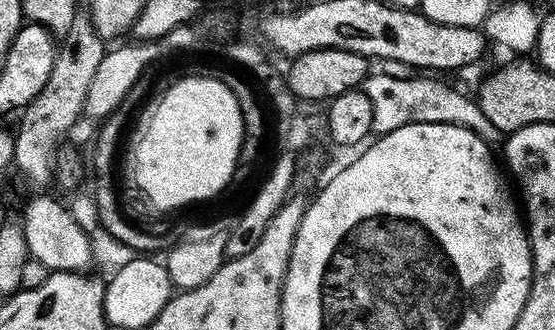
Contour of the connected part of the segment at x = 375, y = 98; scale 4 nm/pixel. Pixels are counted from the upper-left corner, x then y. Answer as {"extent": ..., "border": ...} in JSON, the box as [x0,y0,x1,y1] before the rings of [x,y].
{"extent":[363,71,488,137],"border":[[[382,71],[368,76],[363,90],[369,97],[373,111],[372,130],[376,134],[387,134],[409,124],[457,124],[485,137],[488,118],[481,113],[478,102],[431,75],[412,75],[409,78],[389,77]]]}

